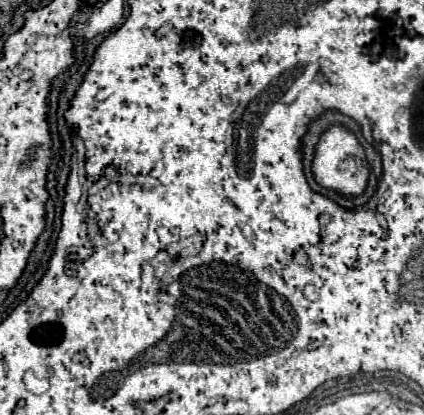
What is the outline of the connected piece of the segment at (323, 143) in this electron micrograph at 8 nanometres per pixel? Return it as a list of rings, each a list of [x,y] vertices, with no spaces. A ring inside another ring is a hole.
[[[334,123],[318,137],[316,153],[312,159],[312,173],[320,187],[336,191],[344,197],[358,197],[366,191],[370,165],[366,161],[366,151],[360,145],[360,141],[356,139],[356,135],[352,131],[348,131],[346,127],[342,127],[340,123]]]

